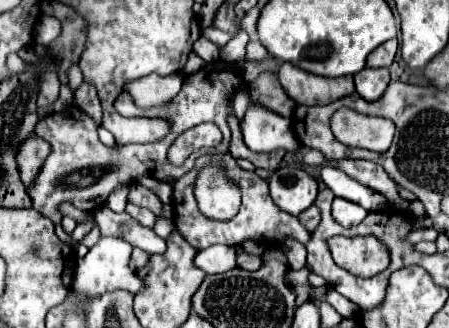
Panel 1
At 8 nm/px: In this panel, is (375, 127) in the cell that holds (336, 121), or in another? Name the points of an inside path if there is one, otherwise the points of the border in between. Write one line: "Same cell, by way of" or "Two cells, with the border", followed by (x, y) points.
Same cell, by way of (356, 128)

